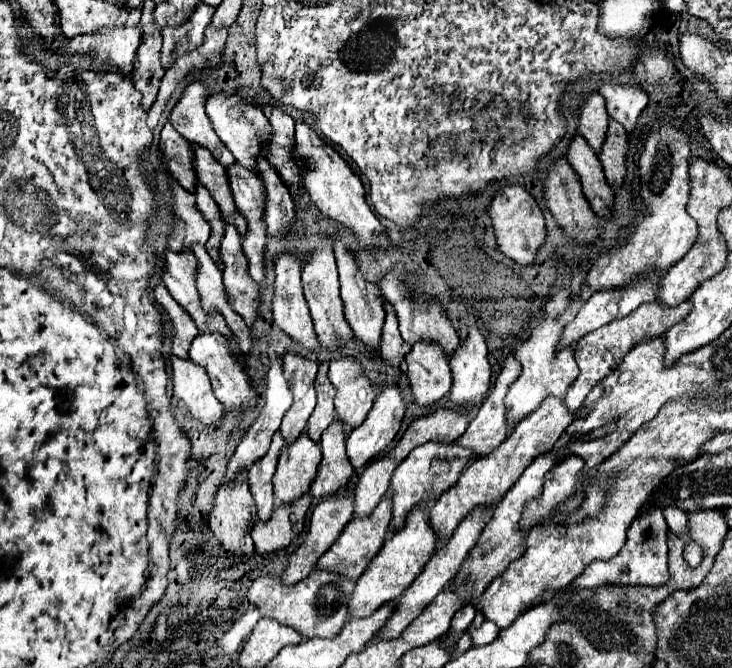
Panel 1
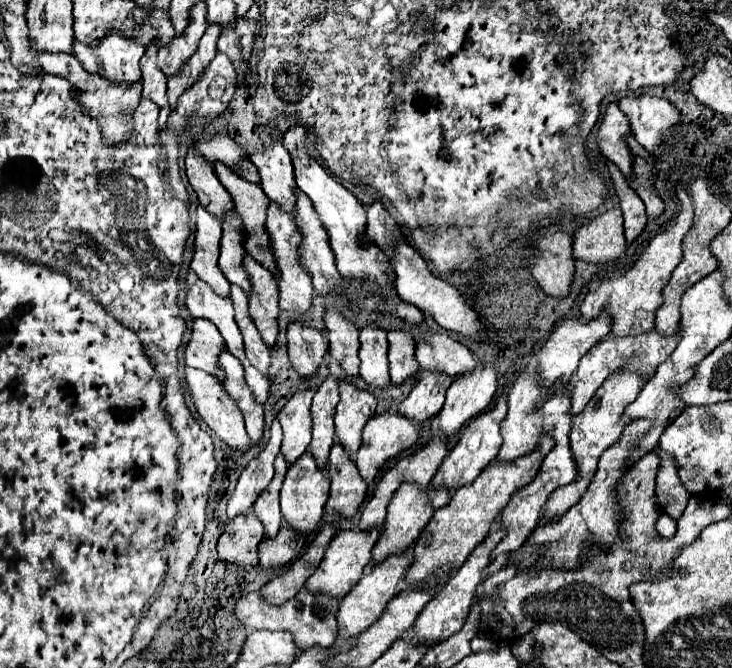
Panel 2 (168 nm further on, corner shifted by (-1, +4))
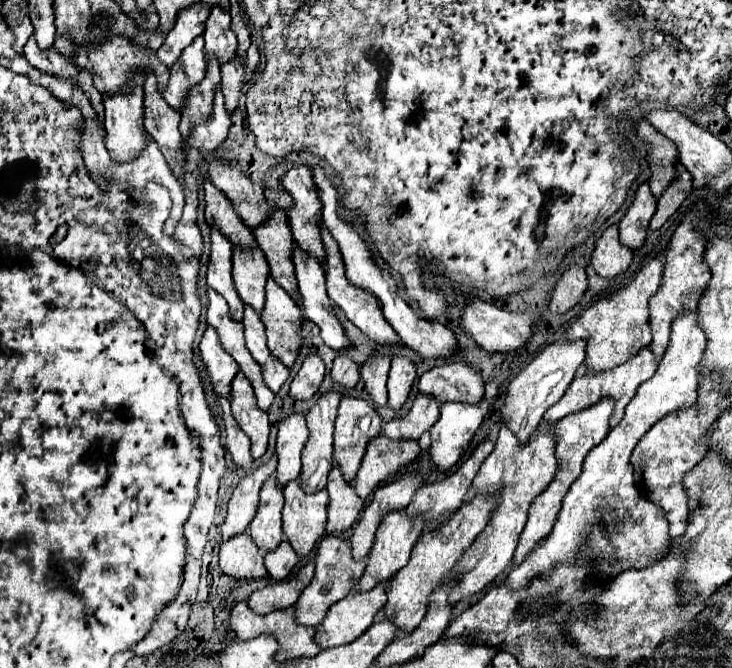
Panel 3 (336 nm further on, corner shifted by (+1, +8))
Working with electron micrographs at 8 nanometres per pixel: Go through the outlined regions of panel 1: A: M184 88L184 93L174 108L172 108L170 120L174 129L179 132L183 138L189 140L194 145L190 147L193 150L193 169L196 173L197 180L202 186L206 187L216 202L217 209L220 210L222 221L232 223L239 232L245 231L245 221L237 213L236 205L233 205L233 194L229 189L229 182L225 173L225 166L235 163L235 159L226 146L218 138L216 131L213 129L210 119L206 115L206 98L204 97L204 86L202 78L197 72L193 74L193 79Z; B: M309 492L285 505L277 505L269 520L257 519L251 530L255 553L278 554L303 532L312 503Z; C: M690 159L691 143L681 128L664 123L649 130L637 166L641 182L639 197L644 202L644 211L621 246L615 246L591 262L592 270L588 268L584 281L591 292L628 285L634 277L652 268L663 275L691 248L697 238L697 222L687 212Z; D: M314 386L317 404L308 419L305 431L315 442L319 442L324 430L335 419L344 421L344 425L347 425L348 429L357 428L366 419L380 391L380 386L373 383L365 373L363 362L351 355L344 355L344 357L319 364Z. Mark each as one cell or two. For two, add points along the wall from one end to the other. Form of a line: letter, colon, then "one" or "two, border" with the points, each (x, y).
A: two, border (194, 144), (202, 145), (224, 166)
B: one
C: one
D: two, border (329, 362), (326, 377), (333, 385), (333, 405), (337, 418)

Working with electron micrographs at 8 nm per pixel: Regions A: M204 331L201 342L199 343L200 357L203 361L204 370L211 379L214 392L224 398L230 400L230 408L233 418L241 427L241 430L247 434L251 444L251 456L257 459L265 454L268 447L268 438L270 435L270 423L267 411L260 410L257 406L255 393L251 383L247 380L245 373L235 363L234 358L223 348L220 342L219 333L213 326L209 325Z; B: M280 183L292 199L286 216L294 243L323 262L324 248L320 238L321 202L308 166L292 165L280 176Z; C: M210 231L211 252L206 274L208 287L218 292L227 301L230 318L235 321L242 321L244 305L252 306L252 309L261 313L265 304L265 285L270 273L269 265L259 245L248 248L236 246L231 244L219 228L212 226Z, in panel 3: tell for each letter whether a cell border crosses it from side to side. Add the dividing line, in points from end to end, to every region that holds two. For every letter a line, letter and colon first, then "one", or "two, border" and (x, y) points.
A: two, border (239, 368), (230, 382), (228, 398)
B: one
C: two, border (234, 245), (231, 248), (231, 277), (234, 289), (244, 304)

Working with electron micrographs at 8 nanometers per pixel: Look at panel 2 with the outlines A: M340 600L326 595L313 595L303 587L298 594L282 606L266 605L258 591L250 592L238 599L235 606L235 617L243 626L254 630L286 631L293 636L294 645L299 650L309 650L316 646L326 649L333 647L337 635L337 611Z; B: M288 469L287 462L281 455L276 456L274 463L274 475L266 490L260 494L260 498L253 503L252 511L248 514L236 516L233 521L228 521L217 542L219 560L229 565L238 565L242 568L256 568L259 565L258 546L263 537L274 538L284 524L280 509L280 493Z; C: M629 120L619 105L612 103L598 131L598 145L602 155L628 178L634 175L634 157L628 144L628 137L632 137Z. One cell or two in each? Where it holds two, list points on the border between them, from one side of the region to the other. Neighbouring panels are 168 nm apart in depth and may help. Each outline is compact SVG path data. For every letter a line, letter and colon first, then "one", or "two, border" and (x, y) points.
A: one
B: two, border (252, 510), (263, 528), (264, 536)
C: one

